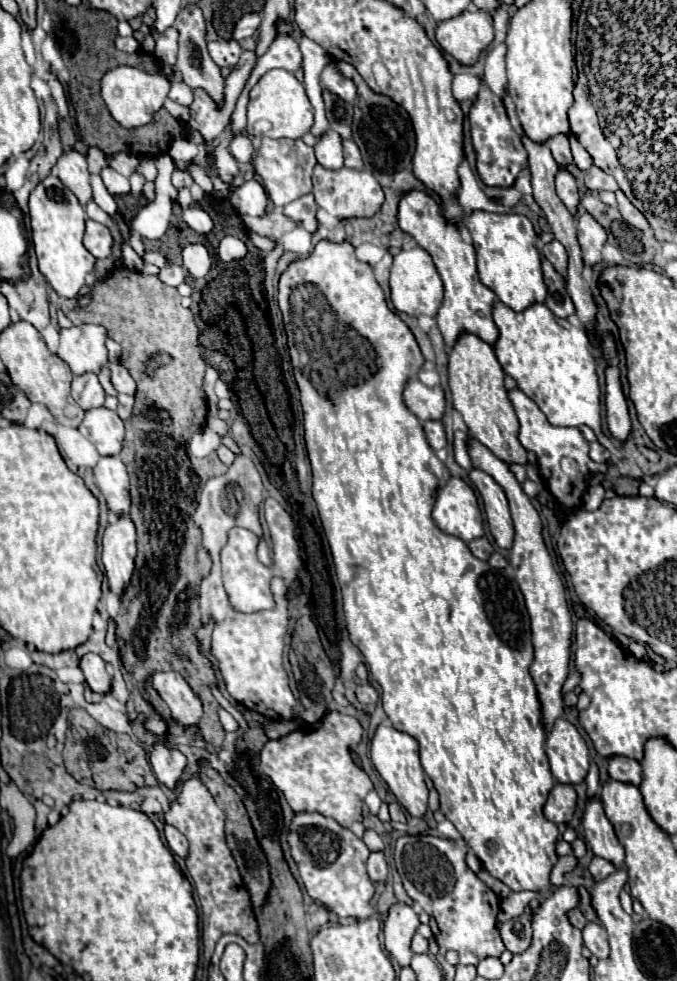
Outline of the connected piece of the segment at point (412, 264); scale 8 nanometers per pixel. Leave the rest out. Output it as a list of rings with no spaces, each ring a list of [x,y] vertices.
[[[414,246],[410,250],[400,250],[394,256],[394,266],[390,270],[390,300],[398,312],[404,312],[408,316],[436,316],[440,302],[442,302],[442,280],[438,276],[438,270],[426,250],[420,246]]]

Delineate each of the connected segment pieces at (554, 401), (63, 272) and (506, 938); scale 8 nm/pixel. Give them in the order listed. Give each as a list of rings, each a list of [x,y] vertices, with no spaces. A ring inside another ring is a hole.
[[[496,302],[494,304],[494,324],[498,328],[498,340],[494,342],[496,358],[502,364],[504,372],[516,380],[518,388],[538,404],[538,408],[546,414],[550,424],[554,424],[554,426],[590,426],[599,443],[610,452],[611,459],[623,459],[624,454],[619,444],[602,433],[601,390],[600,384],[598,384],[598,374],[596,374],[596,360],[592,358],[592,354],[588,350],[588,344],[590,344],[588,334],[584,332],[584,328],[578,322],[578,317],[576,315],[572,315],[572,317],[556,320],[556,316],[544,304],[532,304],[530,308],[526,308],[522,312],[514,312],[508,306],[504,306],[502,302]]]
[[[46,176],[30,194],[30,218],[32,218],[32,242],[36,248],[36,258],[40,272],[46,276],[48,284],[64,300],[76,298],[86,286],[86,276],[94,270],[96,258],[84,248],[84,222],[86,212],[78,198],[56,178]]]
[[[526,914],[512,918],[500,926],[500,936],[512,954],[522,954],[532,940],[532,928],[530,928],[530,918]]]

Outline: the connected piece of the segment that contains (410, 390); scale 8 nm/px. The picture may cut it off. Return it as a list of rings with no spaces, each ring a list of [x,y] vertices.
[[[410,378],[404,388],[404,404],[420,420],[440,420],[446,400],[440,386],[428,388],[418,378]]]

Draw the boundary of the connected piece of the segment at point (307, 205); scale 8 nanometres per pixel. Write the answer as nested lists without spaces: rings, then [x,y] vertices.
[[[306,194],[306,196],[302,196],[302,198],[298,198],[298,200],[290,202],[290,204],[286,204],[286,206],[282,208],[282,214],[284,214],[286,218],[290,218],[292,222],[300,224],[300,226],[302,226],[304,230],[308,230],[310,234],[314,234],[314,232],[318,230],[316,210],[318,210],[318,206],[316,206],[314,196],[312,196],[312,194]]]

